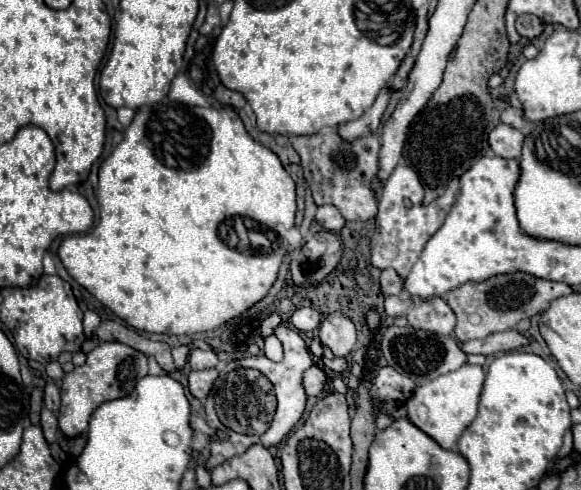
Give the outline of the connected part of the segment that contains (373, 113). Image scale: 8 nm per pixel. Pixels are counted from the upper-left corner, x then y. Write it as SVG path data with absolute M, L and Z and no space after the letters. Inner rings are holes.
M385 87L381 89L381 93L377 95L375 103L359 117L359 119L353 119L349 123L343 123L339 127L339 135L345 139L345 141L353 141L361 135L367 135L367 133L373 133L377 131L379 123L381 123L381 117L385 113L385 109L389 107L389 99L391 99L391 89Z

